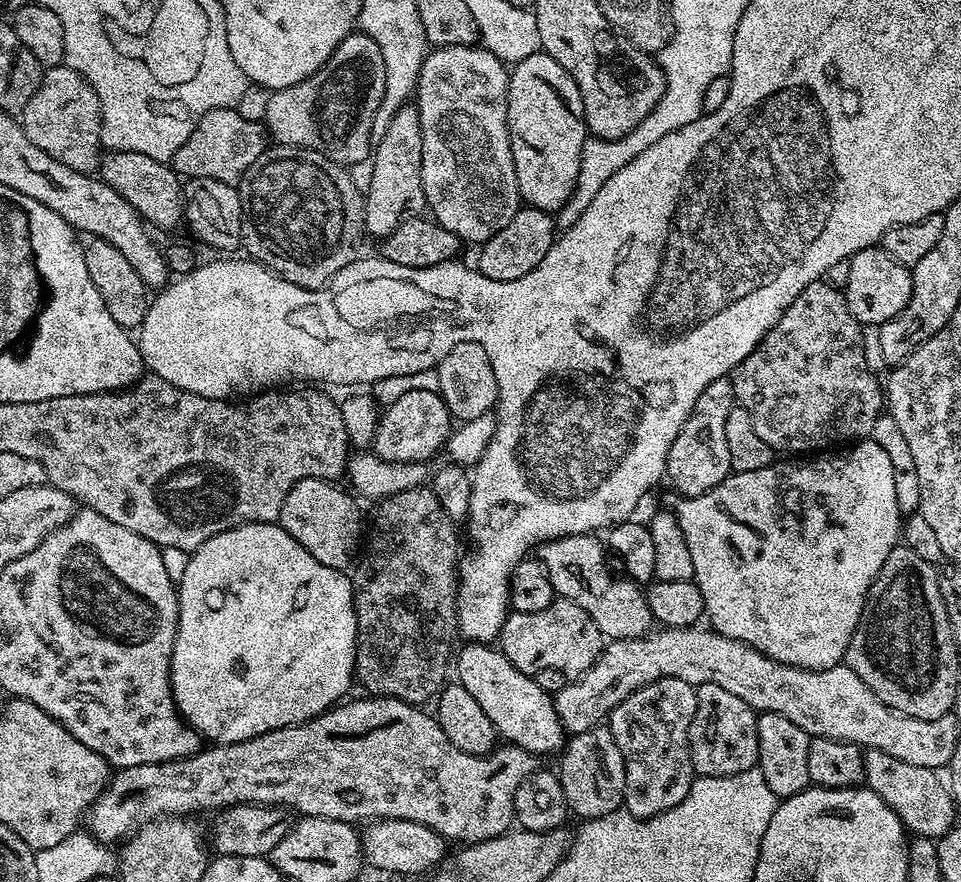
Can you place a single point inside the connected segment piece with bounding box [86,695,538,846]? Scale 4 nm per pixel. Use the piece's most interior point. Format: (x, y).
(381, 758)

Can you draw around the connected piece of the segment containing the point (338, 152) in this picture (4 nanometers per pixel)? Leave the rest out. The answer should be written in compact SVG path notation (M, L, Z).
M354 30L334 50L332 59L319 68L310 78L298 82L294 86L277 88L272 92L270 107L266 110L263 123L277 145L289 144L291 148L309 148L336 164L360 166L369 159L374 148L372 127L374 114L378 114L378 102L382 102L382 94L386 90L386 66L382 62L382 50L374 38L365 32Z

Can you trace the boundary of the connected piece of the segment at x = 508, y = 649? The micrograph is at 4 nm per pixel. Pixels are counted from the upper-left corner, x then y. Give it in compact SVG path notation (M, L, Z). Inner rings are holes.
M557 598L546 610L534 614L509 611L498 637L498 647L513 666L528 676L542 670L562 670L564 676L579 678L604 651L606 637L582 606Z

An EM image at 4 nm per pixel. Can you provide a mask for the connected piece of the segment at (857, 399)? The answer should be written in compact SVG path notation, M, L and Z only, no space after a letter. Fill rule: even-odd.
M819 279L808 284L806 290L790 302L779 322L731 372L730 379L736 404L748 411L758 438L762 438L773 453L812 454L817 450L828 450L871 437L874 422L881 416L886 404L881 381L879 384L876 376L877 373L866 362L862 326L854 314L850 314L843 291L831 288Z

